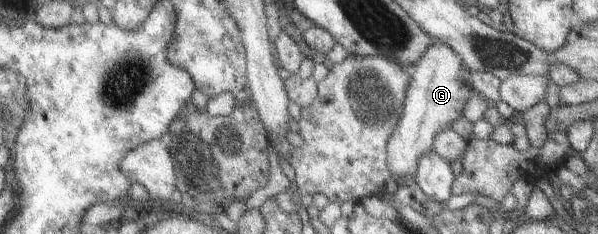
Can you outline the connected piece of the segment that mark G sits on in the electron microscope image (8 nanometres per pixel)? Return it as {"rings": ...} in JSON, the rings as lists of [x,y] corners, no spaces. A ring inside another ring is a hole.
{"rings":[[[439,40],[421,54],[410,77],[400,118],[386,145],[388,168],[397,182],[415,176],[419,158],[434,147],[434,137],[448,130],[456,119],[463,116],[463,108],[472,91],[471,72],[461,57]]]}

